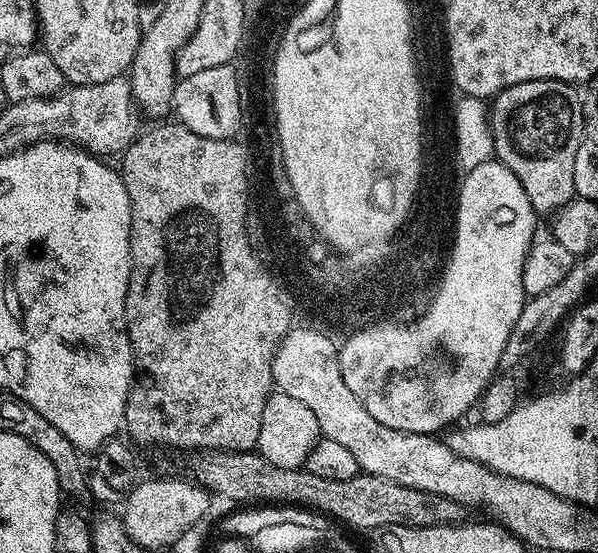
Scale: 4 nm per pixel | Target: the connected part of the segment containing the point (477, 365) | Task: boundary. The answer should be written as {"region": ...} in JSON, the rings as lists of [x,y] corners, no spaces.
{"region":[[[488,160],[465,174],[457,192],[463,196],[463,207],[459,210],[456,261],[449,270],[448,282],[429,319],[413,332],[411,338],[388,330],[352,333],[337,350],[341,376],[345,384],[349,384],[349,392],[361,400],[373,420],[394,430],[436,435],[439,430],[446,431],[452,424],[458,423],[458,418],[474,402],[476,405],[482,399],[483,391],[500,369],[501,352],[509,340],[509,332],[513,332],[513,324],[517,324],[517,316],[521,316],[525,301],[523,265],[531,243],[537,238],[537,215],[529,204],[529,196],[525,196],[525,188],[521,188],[521,180],[517,180],[517,176],[509,172],[502,162]]]}

